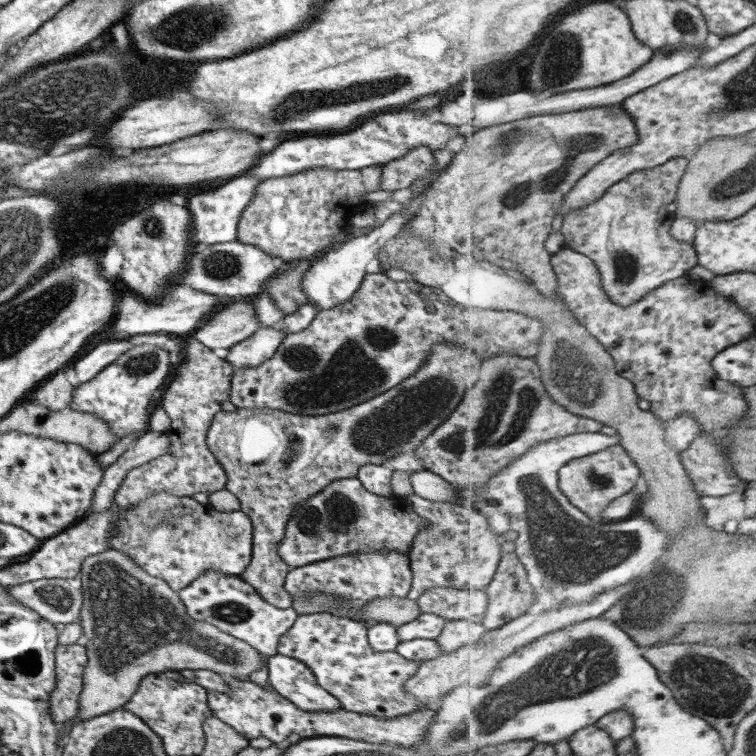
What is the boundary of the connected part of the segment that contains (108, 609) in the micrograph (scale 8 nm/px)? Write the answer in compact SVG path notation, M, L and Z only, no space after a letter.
M111 548L106 552L87 556L83 560L79 576L83 592L80 622L88 662L83 674L83 689L78 697L78 717L68 723L58 724L59 741L66 732L72 730L76 722L123 708L138 690L141 680L149 674L192 669L211 670L225 677L248 679L263 665L263 656L250 644L230 636L213 624L192 619L180 600L178 591L171 589L165 580L149 575L127 552Z

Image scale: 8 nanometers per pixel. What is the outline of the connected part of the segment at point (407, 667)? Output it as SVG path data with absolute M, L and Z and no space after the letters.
M330 613L302 614L292 628L281 636L277 653L302 661L313 673L318 684L325 688L348 712L358 712L376 718L398 718L416 709L416 698L405 689L405 682L419 669L418 663L404 658L396 651L376 652L367 639L368 626L362 620L339 617Z

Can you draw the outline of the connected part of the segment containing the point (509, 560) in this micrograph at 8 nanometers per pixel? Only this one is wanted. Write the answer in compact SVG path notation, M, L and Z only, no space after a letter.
M517 551L504 555L496 578L488 588L490 604L484 623L490 631L505 627L523 614L533 611L537 592L529 577L529 569Z

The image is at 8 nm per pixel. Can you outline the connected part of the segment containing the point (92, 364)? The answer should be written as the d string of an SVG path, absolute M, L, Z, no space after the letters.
M129 339L102 342L88 356L80 358L74 364L74 370L76 370L80 382L85 383L92 380L103 368L113 364L118 357L123 356L134 347Z

